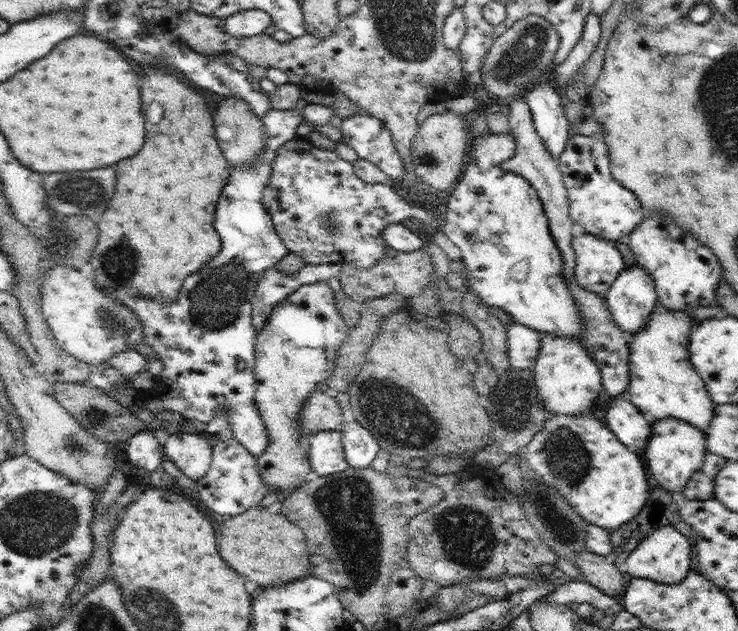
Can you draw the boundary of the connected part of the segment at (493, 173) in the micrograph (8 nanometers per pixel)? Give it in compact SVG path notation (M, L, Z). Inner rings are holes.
M488 132L487 135L482 137L471 135L470 148L467 152L468 158L463 169L463 175L457 182L457 185L449 191L448 201L445 201L443 205L445 223L442 231L461 251L460 264L464 265L467 269L467 286L469 286L469 290L476 296L480 296L480 300L484 301L491 308L503 308L507 313L511 314L513 320L520 324L524 324L524 326L529 326L541 334L542 332L547 332L548 334L555 334L556 336L577 338L583 345L586 345L585 336L583 335L583 330L585 330L585 318L572 296L569 284L565 281L563 275L564 262L562 262L560 250L556 248L556 242L553 241L549 220L544 212L542 201L538 199L536 190L526 181L526 178L504 168L506 162L514 157L515 148L514 136L512 136L510 132L502 135L494 135Z

